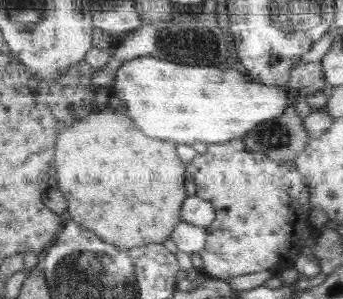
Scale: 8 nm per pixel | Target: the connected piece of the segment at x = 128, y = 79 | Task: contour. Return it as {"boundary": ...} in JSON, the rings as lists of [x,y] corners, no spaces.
{"boundary":[[[140,56],[118,67],[111,80],[110,95],[123,100],[127,116],[149,138],[177,144],[206,142],[209,145],[239,139],[262,122],[282,115],[285,107],[293,104],[290,91],[249,77],[241,69],[186,65]]]}

